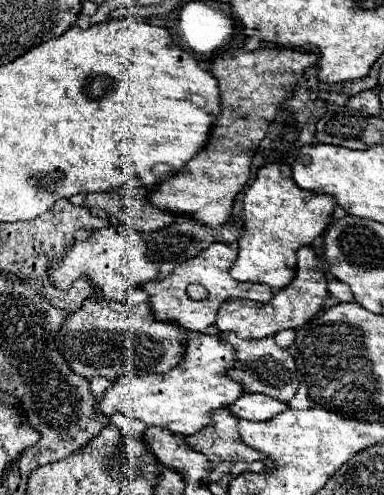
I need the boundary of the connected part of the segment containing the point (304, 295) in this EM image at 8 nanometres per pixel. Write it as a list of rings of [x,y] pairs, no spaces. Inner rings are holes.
[[[303,246],[297,252],[297,272],[289,286],[279,290],[275,298],[267,304],[255,304],[251,300],[227,300],[217,314],[215,328],[219,332],[235,332],[239,338],[267,338],[287,328],[301,328],[307,324],[321,308],[327,298],[327,278],[321,262],[311,246]]]

